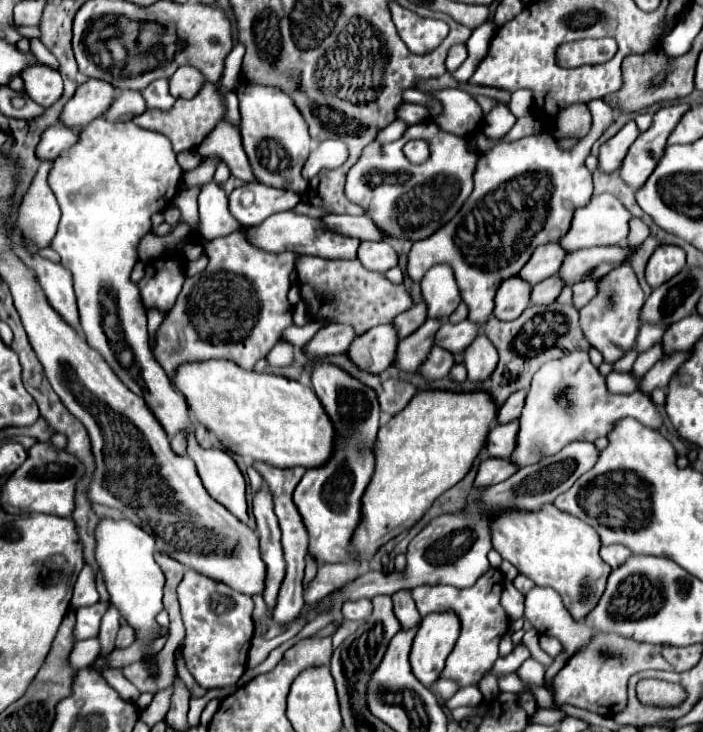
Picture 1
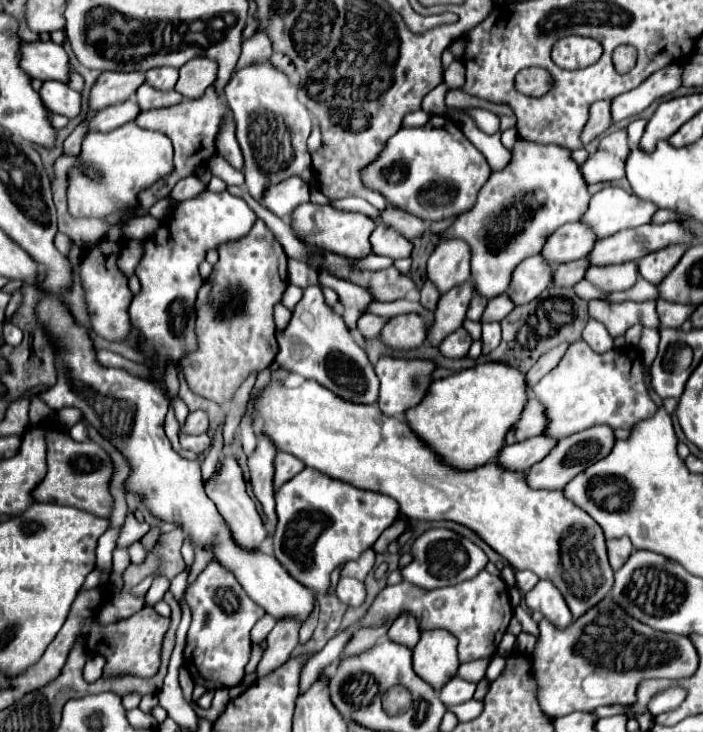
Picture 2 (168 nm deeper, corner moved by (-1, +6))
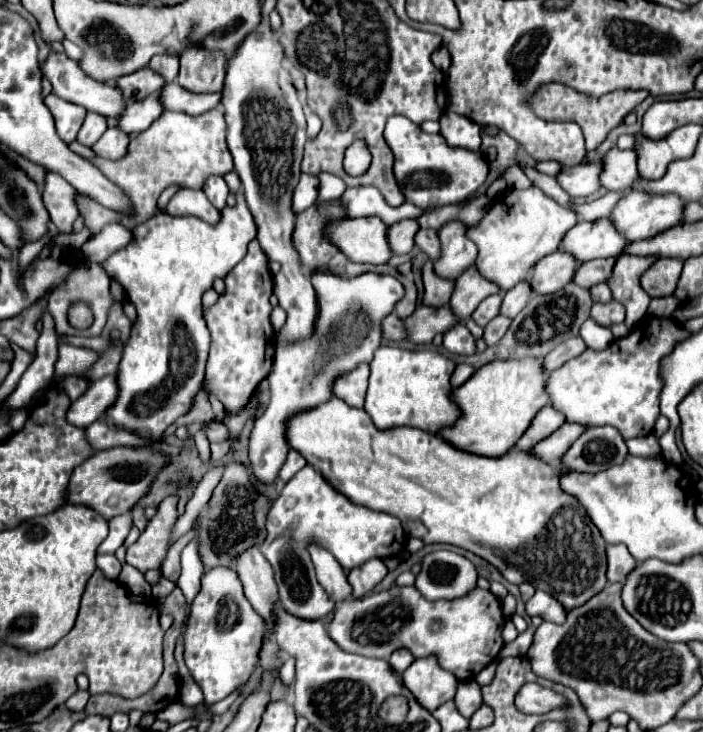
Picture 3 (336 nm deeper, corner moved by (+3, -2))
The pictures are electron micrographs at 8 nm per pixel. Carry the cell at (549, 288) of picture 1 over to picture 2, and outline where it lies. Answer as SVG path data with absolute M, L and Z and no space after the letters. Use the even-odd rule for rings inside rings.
M581 258L575 262L565 262L559 264L555 274L553 274L553 284L561 284L561 286L575 286L577 282L581 282L585 278L585 272L589 268L589 260Z

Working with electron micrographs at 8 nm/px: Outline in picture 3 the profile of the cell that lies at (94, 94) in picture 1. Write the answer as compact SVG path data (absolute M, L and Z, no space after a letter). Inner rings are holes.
M141 68L139 72L121 76L117 80L117 88L121 88L121 92L125 92L125 98L129 100L141 100L149 94L155 94L163 88L163 84L163 78L151 68Z

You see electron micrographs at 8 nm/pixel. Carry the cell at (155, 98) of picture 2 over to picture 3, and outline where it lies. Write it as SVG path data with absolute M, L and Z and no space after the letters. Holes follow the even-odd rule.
M177 82L165 84L159 96L161 96L161 104L165 104L165 110L185 112L189 116L199 116L211 108L217 108L221 100L221 94L193 94L181 88Z

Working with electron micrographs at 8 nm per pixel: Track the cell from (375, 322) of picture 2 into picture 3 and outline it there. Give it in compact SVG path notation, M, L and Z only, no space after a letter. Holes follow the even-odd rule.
M389 314L389 316L381 322L381 328L383 328L383 338L385 338L385 340L403 340L403 338L405 338L403 322L401 322L395 314Z

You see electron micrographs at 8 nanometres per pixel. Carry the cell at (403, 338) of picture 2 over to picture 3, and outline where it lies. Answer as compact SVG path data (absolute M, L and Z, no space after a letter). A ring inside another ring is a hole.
M419 306L413 316L403 320L407 330L407 340L411 344L431 344L435 334L447 332L451 326L457 324L457 318L451 314L449 306L443 308L429 308Z

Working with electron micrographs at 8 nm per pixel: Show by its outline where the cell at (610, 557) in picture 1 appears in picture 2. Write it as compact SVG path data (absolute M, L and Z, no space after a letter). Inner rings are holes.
M627 536L615 538L615 540L607 540L607 552L609 552L611 568L617 570L617 568L621 568L621 564L625 564L625 560L631 556L633 544L631 544L631 540L629 540Z

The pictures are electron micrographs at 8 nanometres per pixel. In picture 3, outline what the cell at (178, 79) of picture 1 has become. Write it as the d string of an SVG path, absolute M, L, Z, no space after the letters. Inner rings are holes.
M197 46L181 54L179 84L189 92L221 92L227 60L221 52L209 52Z

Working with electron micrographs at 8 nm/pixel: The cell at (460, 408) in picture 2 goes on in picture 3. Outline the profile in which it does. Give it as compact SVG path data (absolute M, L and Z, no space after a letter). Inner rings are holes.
M505 360L479 368L465 384L451 392L451 400L459 406L461 416L437 434L455 448L463 448L463 452L503 456L523 436L539 408L549 404L549 396L543 390L545 378L541 360Z

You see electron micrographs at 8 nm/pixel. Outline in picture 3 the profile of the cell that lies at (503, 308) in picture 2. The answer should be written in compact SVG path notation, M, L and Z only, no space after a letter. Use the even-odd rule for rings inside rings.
M523 280L521 284L517 284L517 286L511 288L509 292L505 292L499 314L501 314L501 316L515 318L515 316L523 310L523 306L527 304L529 298L531 298L531 288L529 288L529 284Z

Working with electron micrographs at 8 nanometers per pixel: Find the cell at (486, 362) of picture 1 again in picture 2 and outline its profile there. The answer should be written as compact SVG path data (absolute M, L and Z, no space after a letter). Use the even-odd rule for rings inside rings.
M485 322L483 324L483 354L489 354L501 342L501 324L499 322Z

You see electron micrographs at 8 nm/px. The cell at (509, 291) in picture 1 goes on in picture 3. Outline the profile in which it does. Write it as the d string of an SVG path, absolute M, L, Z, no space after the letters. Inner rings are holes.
M557 250L533 266L527 282L533 288L533 294L553 294L571 282L575 268L577 260Z

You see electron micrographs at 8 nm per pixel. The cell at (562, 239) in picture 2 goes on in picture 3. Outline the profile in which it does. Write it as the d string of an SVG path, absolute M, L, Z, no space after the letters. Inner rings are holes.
M609 218L595 222L577 222L561 240L563 252L575 256L577 262L587 262L593 258L609 258L621 254L627 240L619 236Z

